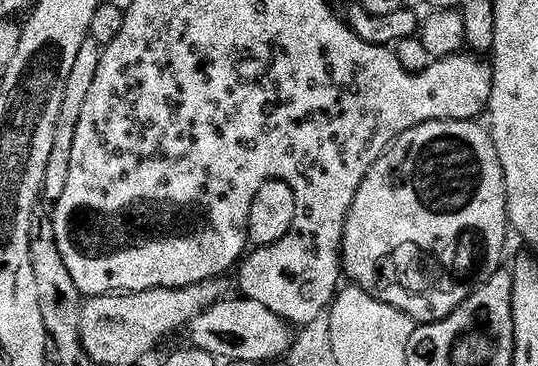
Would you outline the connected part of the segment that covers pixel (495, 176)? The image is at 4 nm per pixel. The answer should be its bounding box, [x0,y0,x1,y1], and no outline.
[342,120,508,325]

